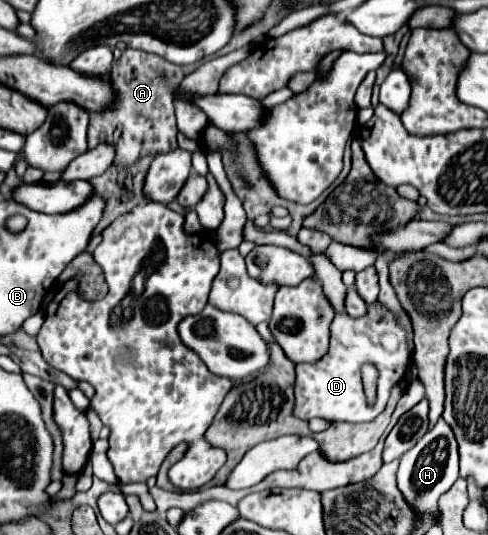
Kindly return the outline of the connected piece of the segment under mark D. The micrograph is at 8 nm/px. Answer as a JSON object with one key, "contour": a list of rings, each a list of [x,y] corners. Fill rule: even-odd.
{"contour":[[[374,303],[368,305],[368,313],[362,319],[354,319],[346,313],[336,313],[330,333],[332,333],[330,351],[320,361],[296,365],[294,415],[298,419],[322,417],[326,421],[348,421],[348,423],[362,423],[376,419],[376,415],[380,415],[382,409],[386,407],[392,385],[402,381],[404,377],[404,367],[410,359],[406,345],[406,331],[398,325],[394,315],[382,303]],[[368,361],[374,363],[380,373],[378,399],[374,407],[366,405],[360,379],[360,365]]]}

